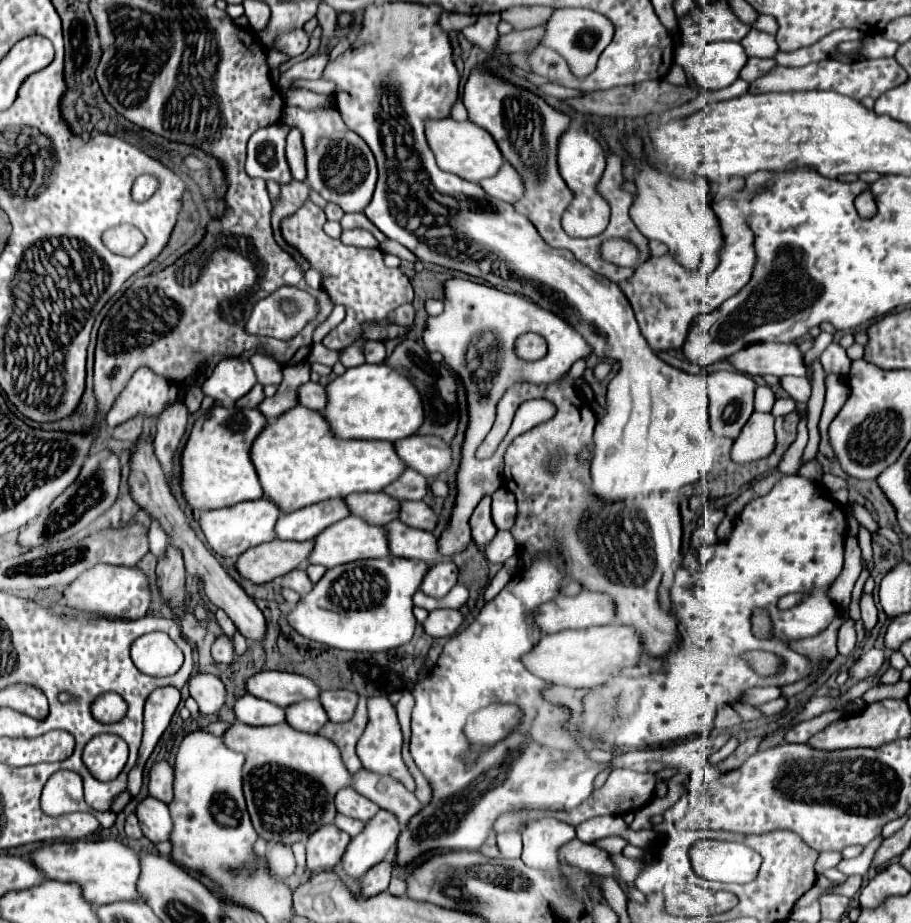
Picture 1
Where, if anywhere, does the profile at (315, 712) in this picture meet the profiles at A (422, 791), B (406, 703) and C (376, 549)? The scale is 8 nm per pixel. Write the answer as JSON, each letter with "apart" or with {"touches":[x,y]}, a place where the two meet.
{"A":"apart","B":"apart","C":"apart"}

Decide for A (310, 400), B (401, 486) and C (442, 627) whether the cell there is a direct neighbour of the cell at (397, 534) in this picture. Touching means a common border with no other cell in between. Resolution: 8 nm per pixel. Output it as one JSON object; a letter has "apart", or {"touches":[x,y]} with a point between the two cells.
{"A":"apart","B":"apart","C":"apart"}

